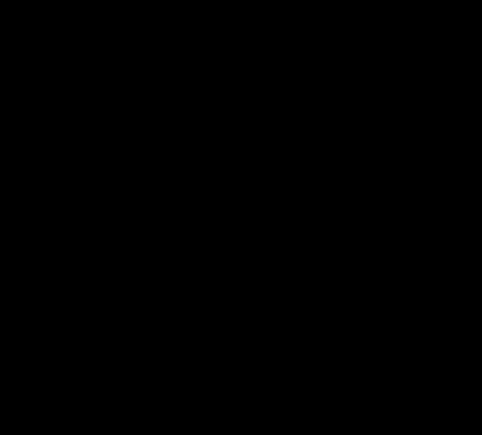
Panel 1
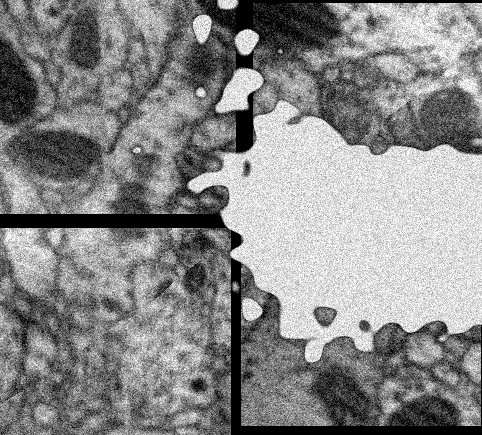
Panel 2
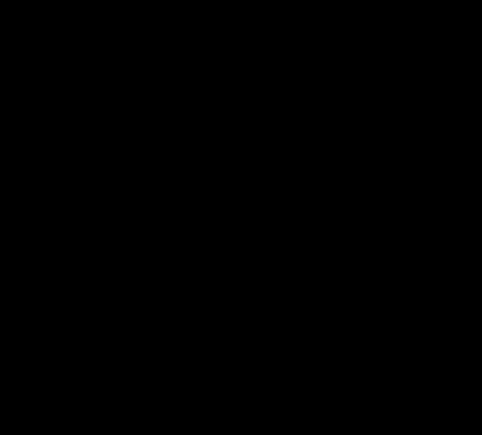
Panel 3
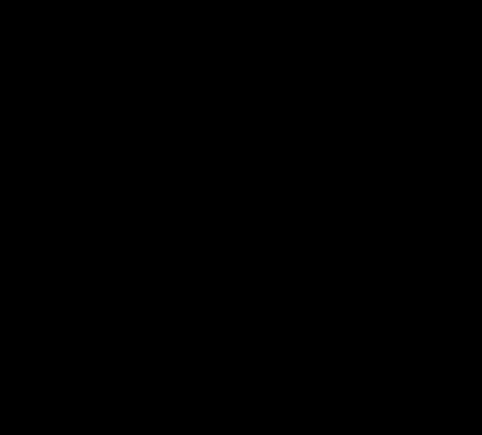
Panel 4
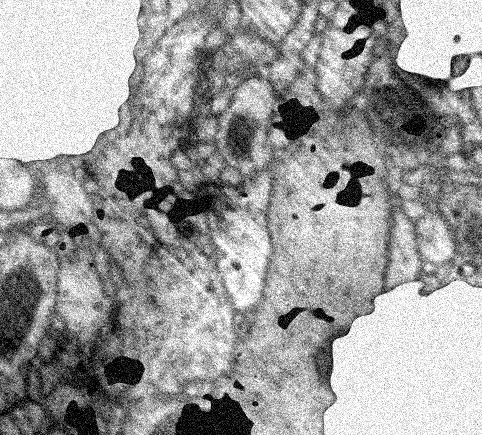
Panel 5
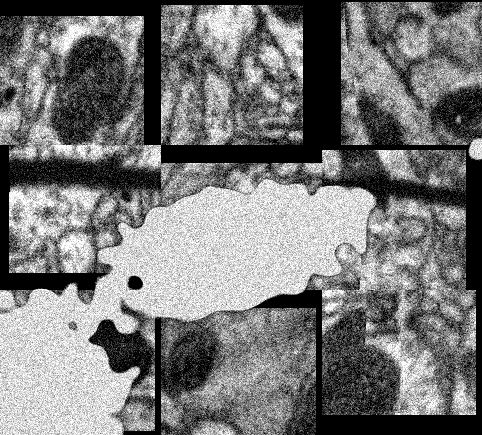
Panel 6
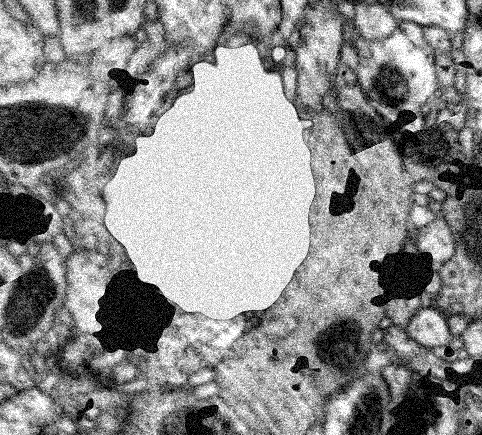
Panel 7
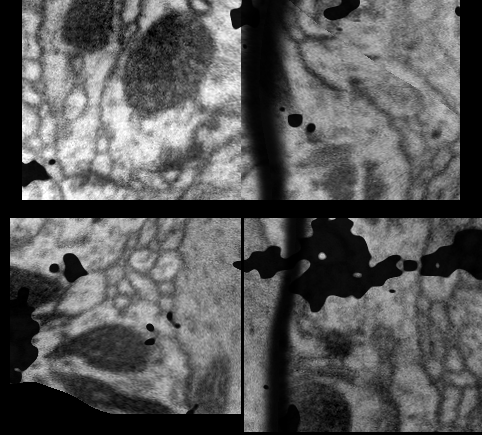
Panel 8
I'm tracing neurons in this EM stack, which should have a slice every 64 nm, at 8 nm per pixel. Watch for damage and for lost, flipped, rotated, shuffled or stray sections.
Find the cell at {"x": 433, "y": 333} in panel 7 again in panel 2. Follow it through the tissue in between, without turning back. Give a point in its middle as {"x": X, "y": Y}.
{"x": 423, "y": 349}

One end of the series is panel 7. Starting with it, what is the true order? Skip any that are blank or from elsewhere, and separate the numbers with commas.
7, 5, 2, 6, 8

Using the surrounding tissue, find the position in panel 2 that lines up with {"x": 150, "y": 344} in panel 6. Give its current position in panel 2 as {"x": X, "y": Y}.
{"x": 391, "y": 419}

